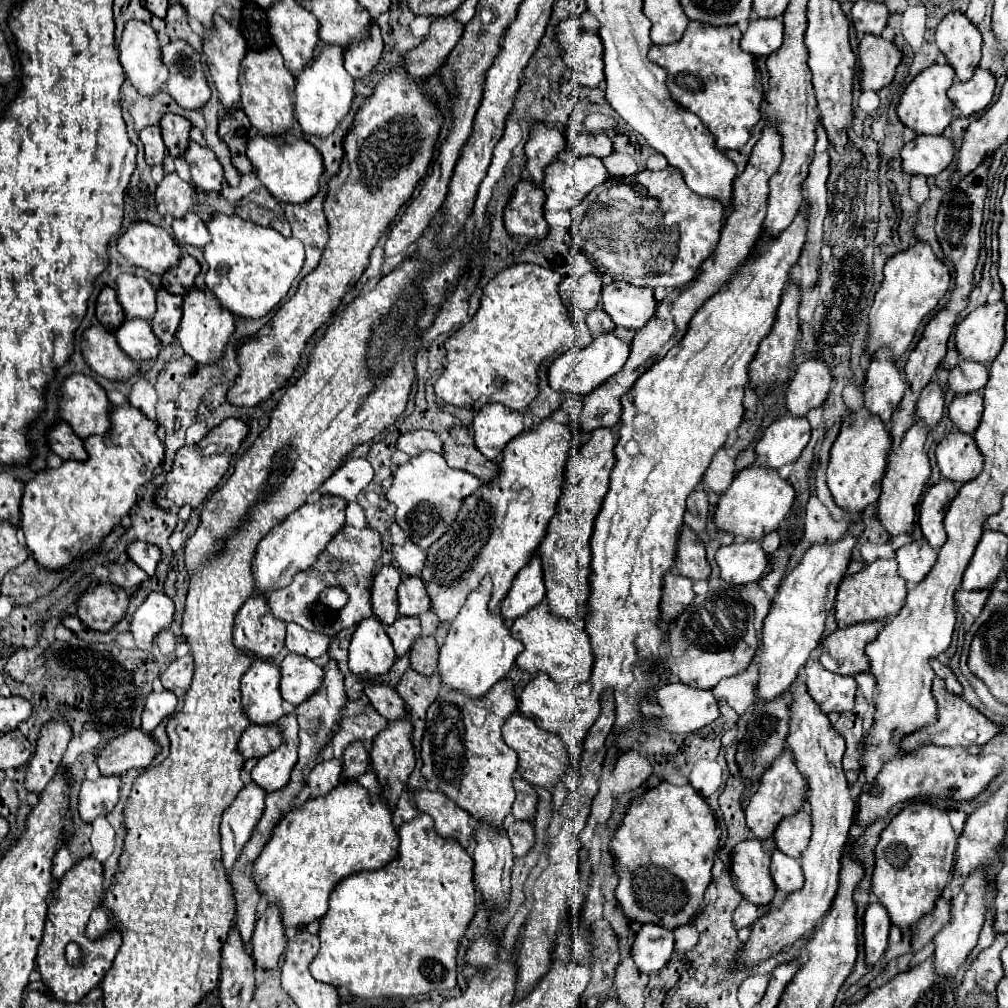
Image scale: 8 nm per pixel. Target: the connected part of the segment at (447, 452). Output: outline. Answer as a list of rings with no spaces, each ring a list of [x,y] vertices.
[[[452,426],[448,430],[448,438],[444,442],[444,458],[452,468],[468,470],[482,482],[490,482],[498,474],[498,466],[476,450],[466,426]]]

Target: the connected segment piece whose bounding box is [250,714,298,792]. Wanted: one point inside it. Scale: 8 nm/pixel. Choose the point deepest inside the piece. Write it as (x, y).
(272, 772)

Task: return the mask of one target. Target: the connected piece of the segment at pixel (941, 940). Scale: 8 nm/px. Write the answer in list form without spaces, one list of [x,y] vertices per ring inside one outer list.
[[[972,874],[968,876],[968,880],[964,882],[960,894],[952,900],[952,924],[948,924],[944,930],[940,930],[934,936],[934,972],[942,978],[954,978],[958,968],[964,964],[966,956],[970,954],[970,950],[976,946],[978,942],[978,932],[982,930],[984,924],[984,894],[986,894],[986,880],[982,878],[982,874]]]

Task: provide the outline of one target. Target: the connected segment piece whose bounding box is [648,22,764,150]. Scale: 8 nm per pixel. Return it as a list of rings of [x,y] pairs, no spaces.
[[[688,22],[684,36],[666,46],[652,46],[648,58],[668,70],[668,90],[672,98],[686,110],[698,114],[704,126],[714,134],[720,150],[742,148],[752,126],[760,120],[762,82],[754,66],[754,56],[740,48],[742,32],[738,26],[706,26]]]

